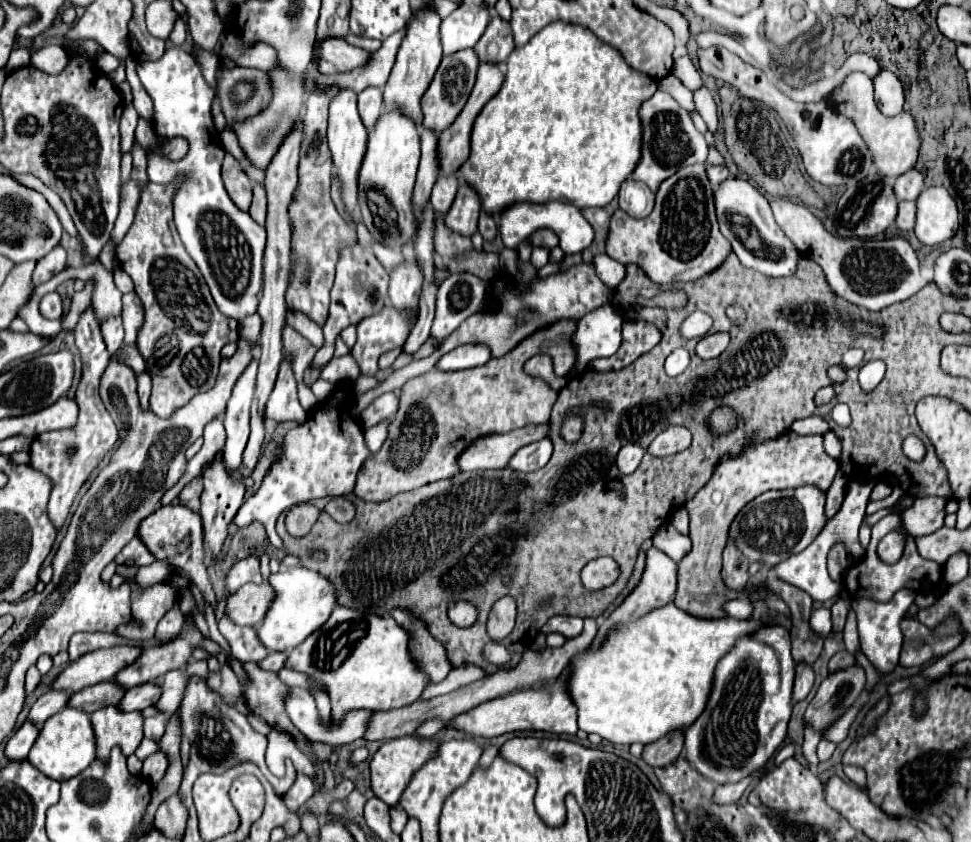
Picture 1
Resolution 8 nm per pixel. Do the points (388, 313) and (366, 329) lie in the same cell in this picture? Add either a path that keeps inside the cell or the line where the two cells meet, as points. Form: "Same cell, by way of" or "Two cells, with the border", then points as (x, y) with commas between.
Same cell, by way of (375, 319)

